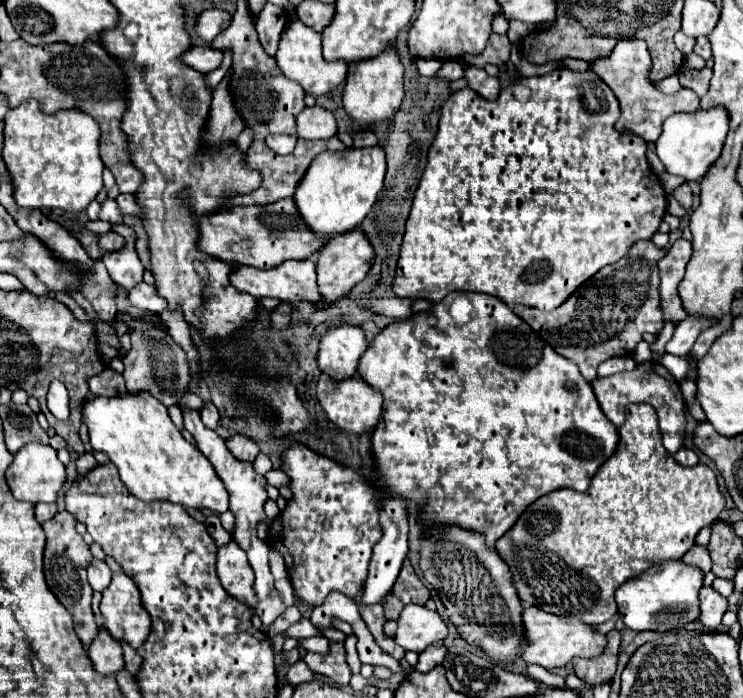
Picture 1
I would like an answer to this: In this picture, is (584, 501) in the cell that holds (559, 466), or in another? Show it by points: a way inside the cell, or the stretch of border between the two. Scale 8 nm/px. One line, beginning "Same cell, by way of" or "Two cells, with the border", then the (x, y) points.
Two cells, with the border (525, 512), (538, 498), (554, 490), (572, 489), (578, 492), (585, 492), (590, 487), (590, 482), (598, 468), (616, 451)

